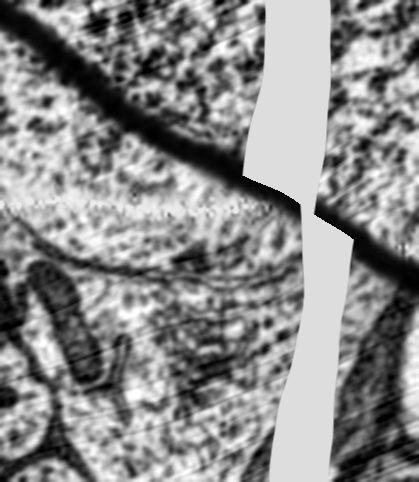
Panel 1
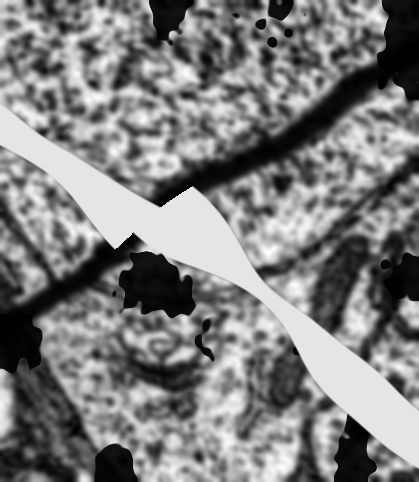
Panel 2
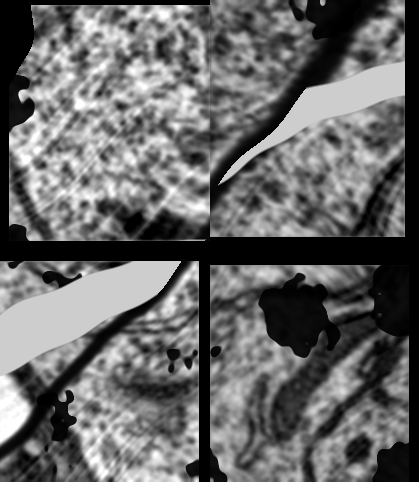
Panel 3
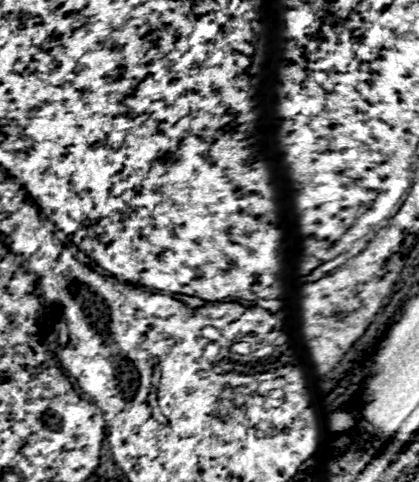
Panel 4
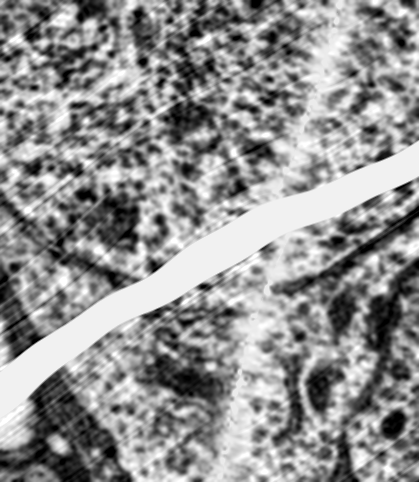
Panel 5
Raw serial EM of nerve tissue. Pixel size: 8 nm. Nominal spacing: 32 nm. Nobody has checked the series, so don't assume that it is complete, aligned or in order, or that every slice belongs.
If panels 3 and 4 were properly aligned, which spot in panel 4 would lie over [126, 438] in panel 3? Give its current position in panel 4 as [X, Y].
[276, 415]

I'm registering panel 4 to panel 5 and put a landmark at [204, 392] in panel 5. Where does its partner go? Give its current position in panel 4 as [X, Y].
[246, 366]

